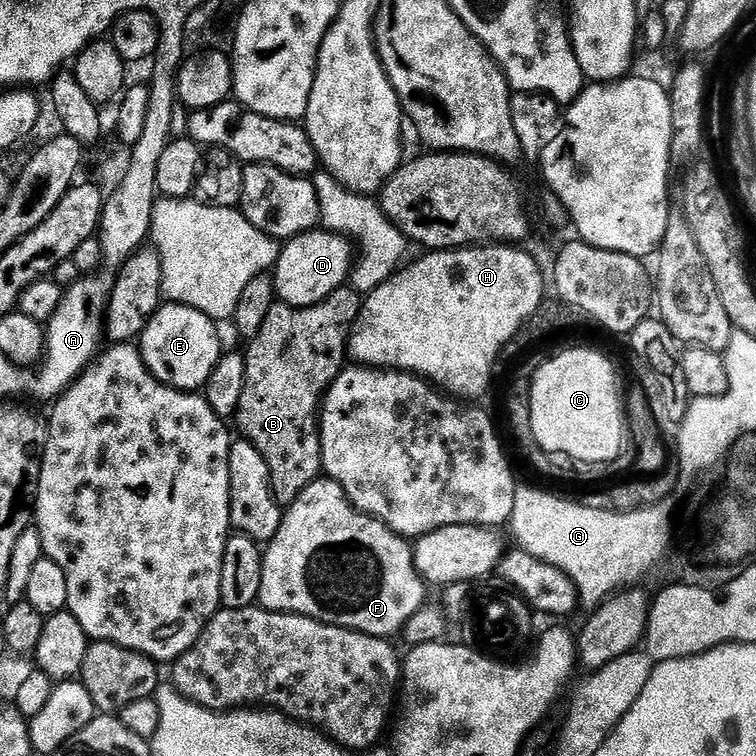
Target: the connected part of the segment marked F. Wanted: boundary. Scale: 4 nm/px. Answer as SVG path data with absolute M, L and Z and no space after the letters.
M371 516L360 520L360 525L363 525L360 538L368 542L372 548L376 544L376 552L384 562L384 570L364 572L358 584L334 586L334 594L322 614L321 622L339 628L349 628L362 634L392 638L392 635L395 632L397 635L411 616L426 604L426 581L416 571L414 548L405 537L397 536L387 524Z

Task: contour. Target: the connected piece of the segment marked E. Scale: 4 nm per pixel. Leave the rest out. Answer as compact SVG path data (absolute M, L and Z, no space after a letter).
M196 308L176 310L173 316L167 316L164 312L156 312L138 337L140 355L143 356L149 370L163 384L169 384L171 388L178 388L181 392L203 389L222 355L220 336L216 333L217 321Z

